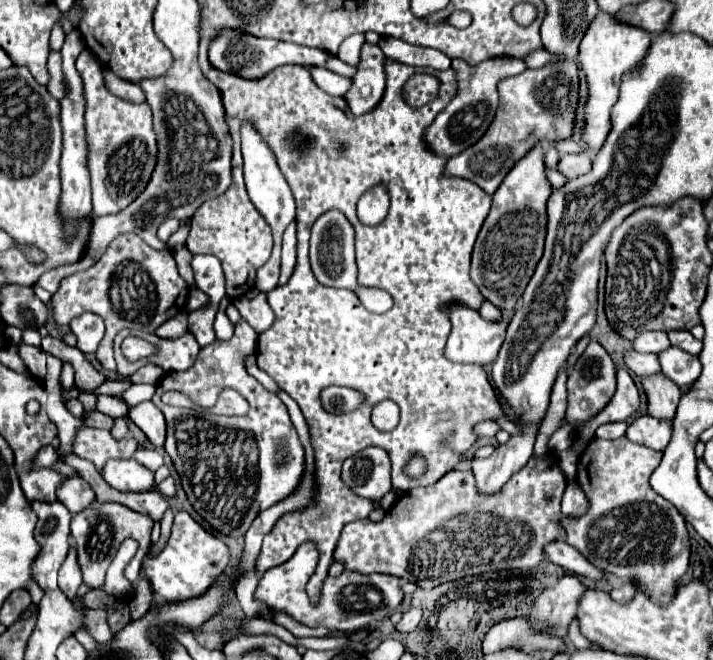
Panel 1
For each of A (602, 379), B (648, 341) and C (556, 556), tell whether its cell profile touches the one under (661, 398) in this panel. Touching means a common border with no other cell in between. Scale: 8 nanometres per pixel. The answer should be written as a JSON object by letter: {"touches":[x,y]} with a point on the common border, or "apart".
{"A":"apart","B":"apart","C":"apart"}

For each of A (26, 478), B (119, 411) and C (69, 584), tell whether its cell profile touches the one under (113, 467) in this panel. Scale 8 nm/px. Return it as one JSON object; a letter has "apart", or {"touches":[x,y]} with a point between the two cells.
{"A":"apart","B":"apart","C":"apart"}

